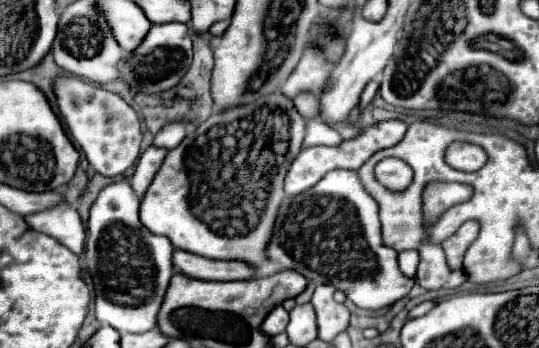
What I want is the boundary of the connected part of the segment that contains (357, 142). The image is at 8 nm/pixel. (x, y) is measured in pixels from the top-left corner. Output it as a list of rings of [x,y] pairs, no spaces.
[[[382,120],[382,122],[376,122],[372,126],[368,126],[362,134],[358,134],[356,138],[350,138],[350,140],[344,140],[340,142],[338,146],[312,146],[312,148],[304,148],[296,160],[292,162],[288,174],[286,174],[286,184],[284,184],[284,190],[288,196],[296,196],[298,192],[306,192],[310,190],[314,184],[318,184],[318,180],[322,180],[322,176],[326,176],[330,170],[338,170],[338,168],[344,168],[344,170],[358,170],[374,152],[382,150],[382,148],[388,148],[388,146],[394,146],[402,140],[402,136],[406,134],[408,130],[408,124],[402,122],[402,120]]]

